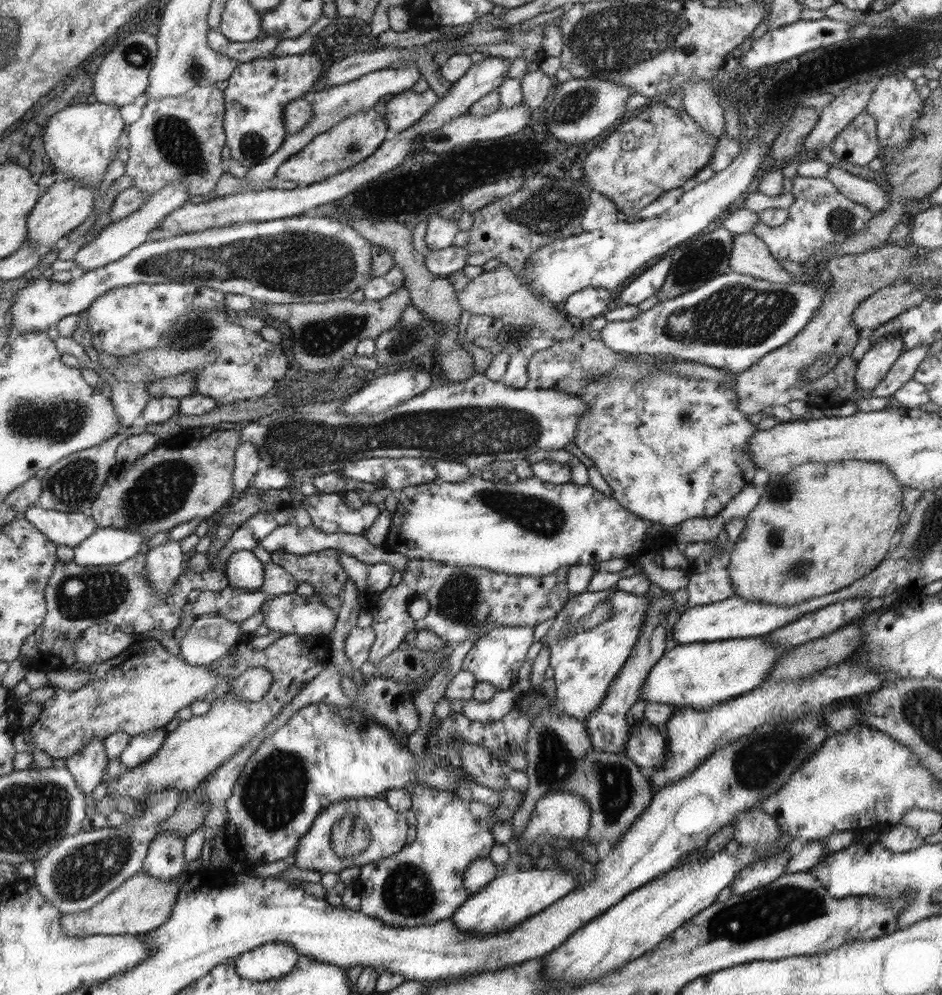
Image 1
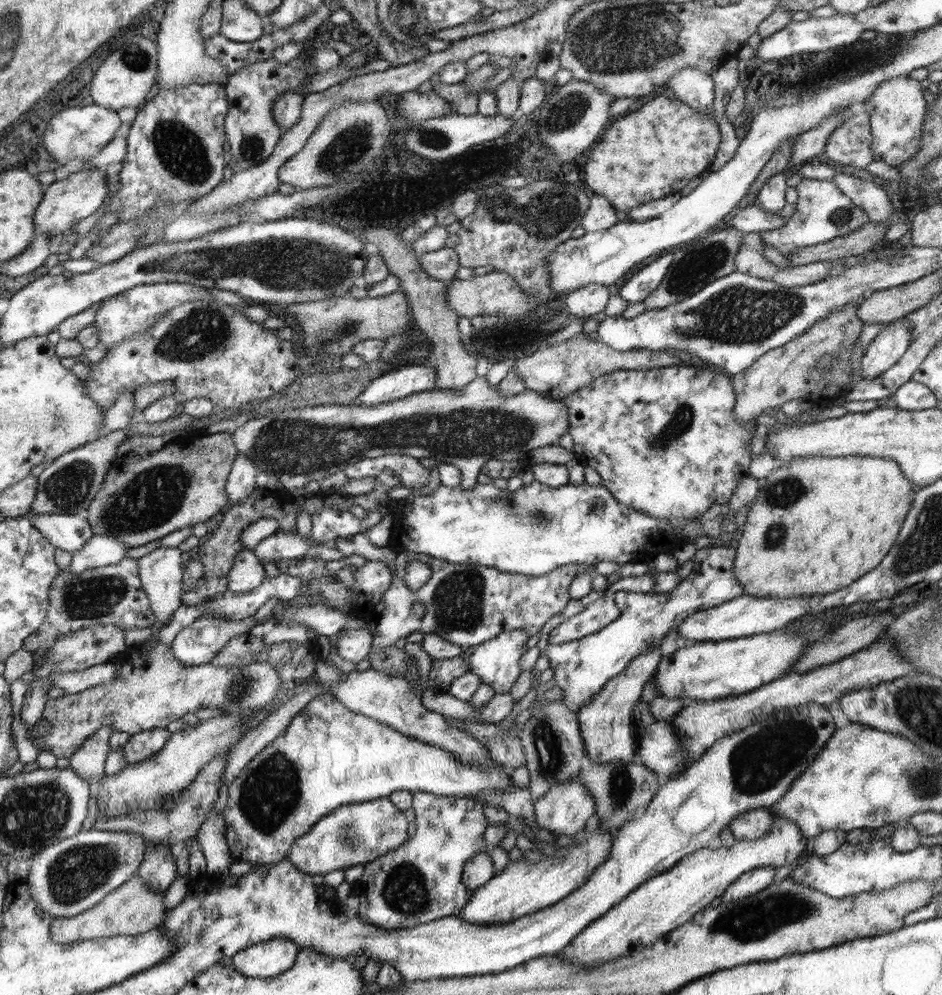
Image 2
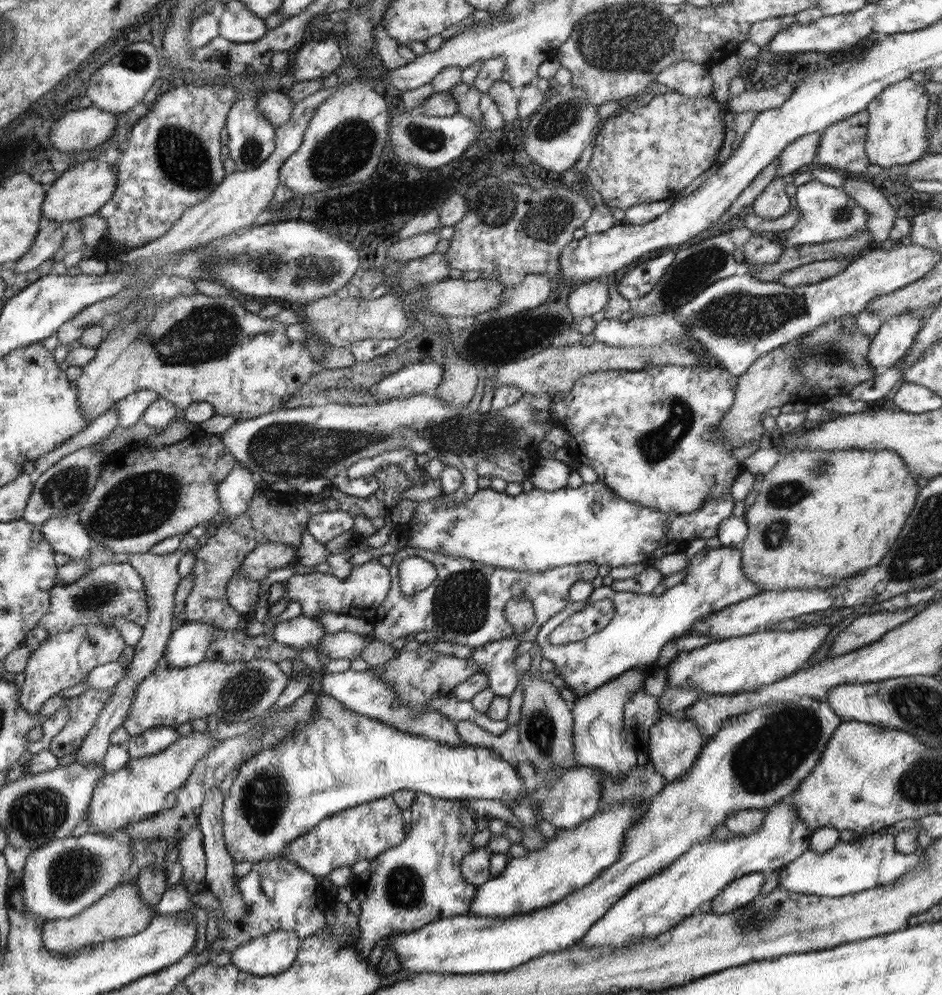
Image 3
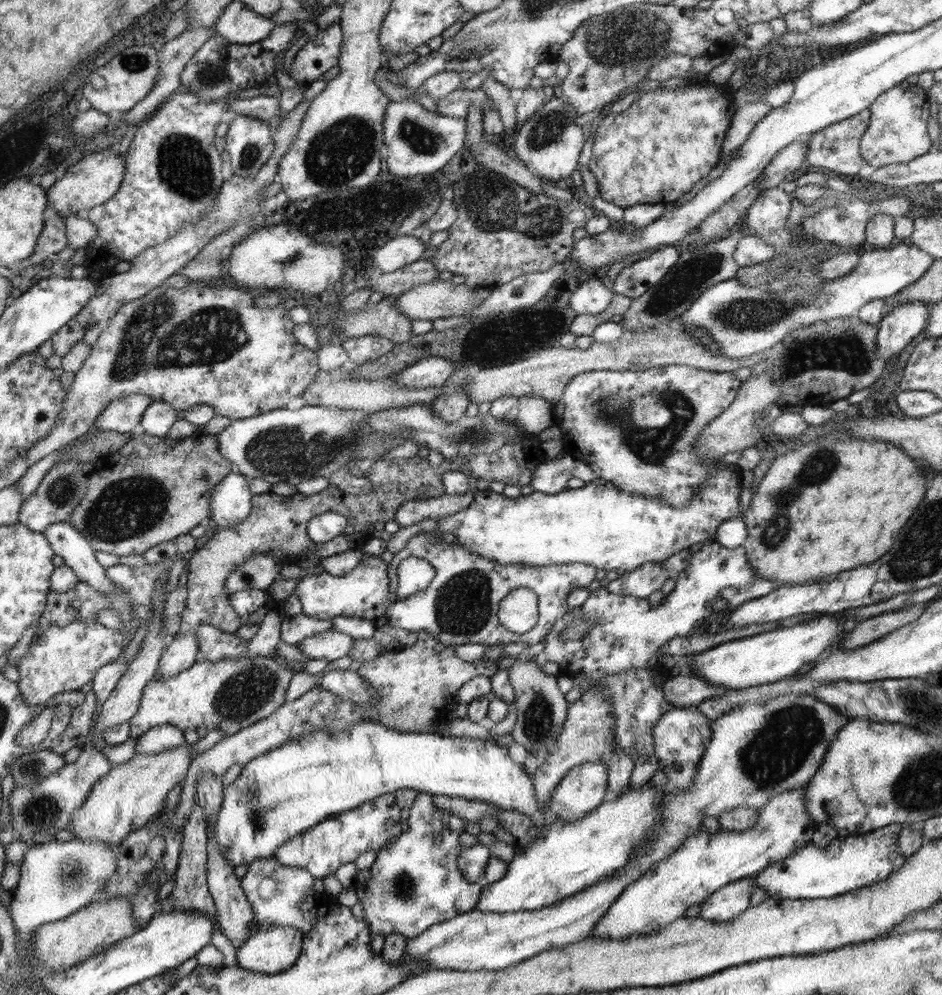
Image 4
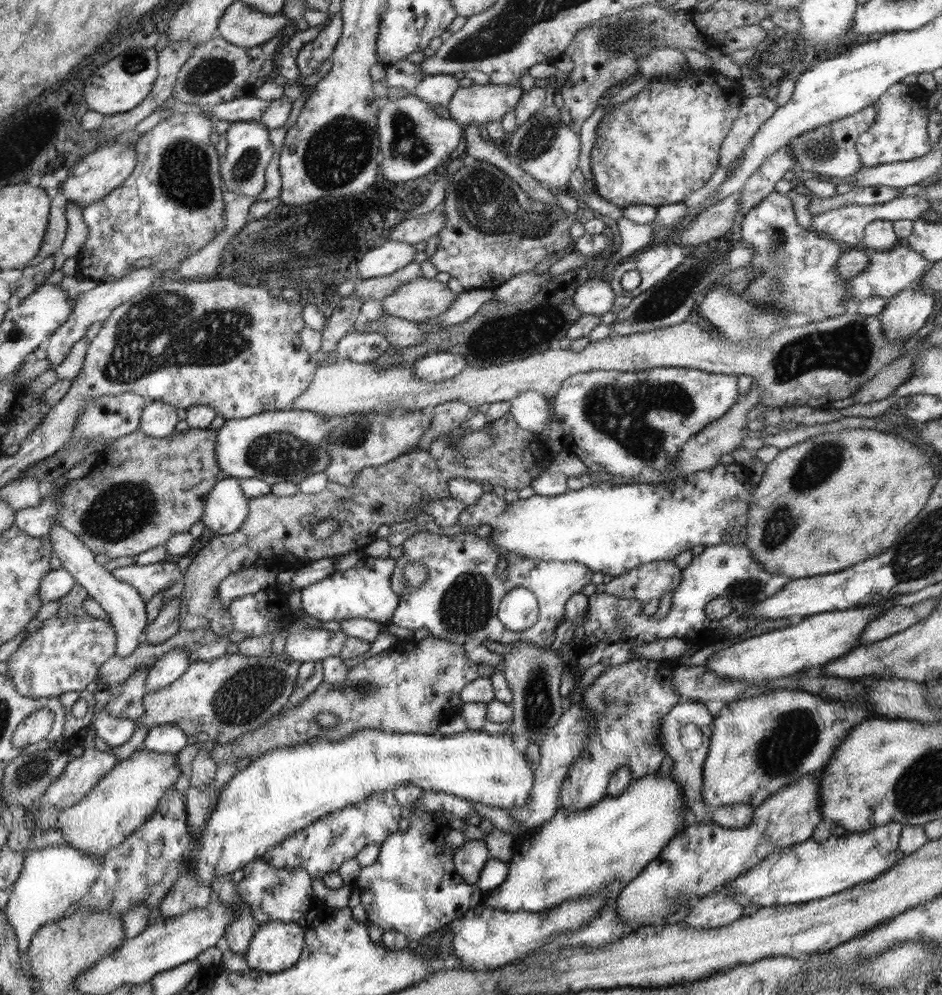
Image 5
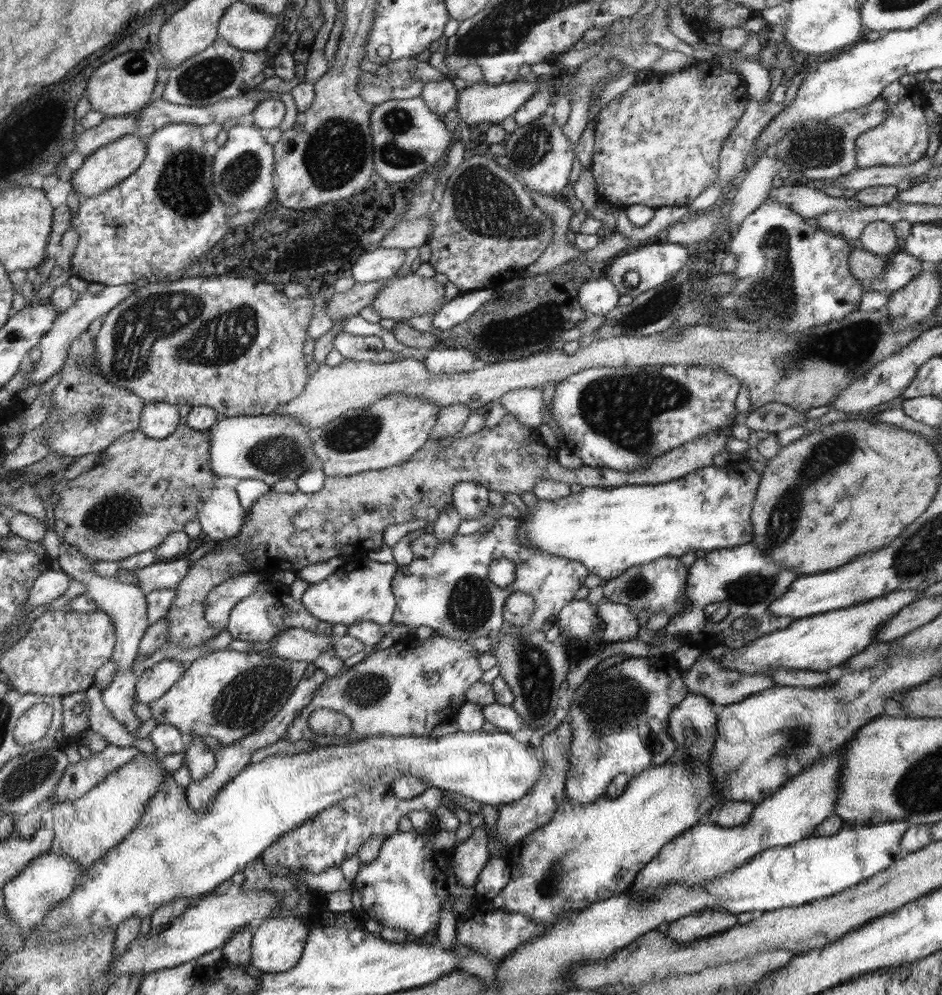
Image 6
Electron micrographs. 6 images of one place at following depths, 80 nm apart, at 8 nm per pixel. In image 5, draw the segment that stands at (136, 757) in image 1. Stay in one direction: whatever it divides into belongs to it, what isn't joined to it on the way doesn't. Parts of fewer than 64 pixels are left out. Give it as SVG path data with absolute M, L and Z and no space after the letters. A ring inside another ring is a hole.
M172 725L153 726L143 742L143 748L162 754L177 754L190 743L190 737Z

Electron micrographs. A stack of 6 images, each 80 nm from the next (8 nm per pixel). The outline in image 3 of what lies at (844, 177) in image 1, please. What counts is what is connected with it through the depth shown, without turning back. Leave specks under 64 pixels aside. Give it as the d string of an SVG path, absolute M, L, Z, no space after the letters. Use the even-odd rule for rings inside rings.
M844 179L844 190L860 207L868 213L867 230L873 242L882 242L889 238L890 229L896 220L895 202L883 190L872 184L871 179Z

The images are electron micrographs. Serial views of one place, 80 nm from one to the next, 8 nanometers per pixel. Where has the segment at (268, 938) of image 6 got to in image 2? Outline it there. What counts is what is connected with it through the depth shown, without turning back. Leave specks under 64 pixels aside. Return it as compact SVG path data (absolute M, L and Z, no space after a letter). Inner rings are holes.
M273 938L241 950L232 957L235 969L252 978L278 977L298 960L299 946L287 938Z

